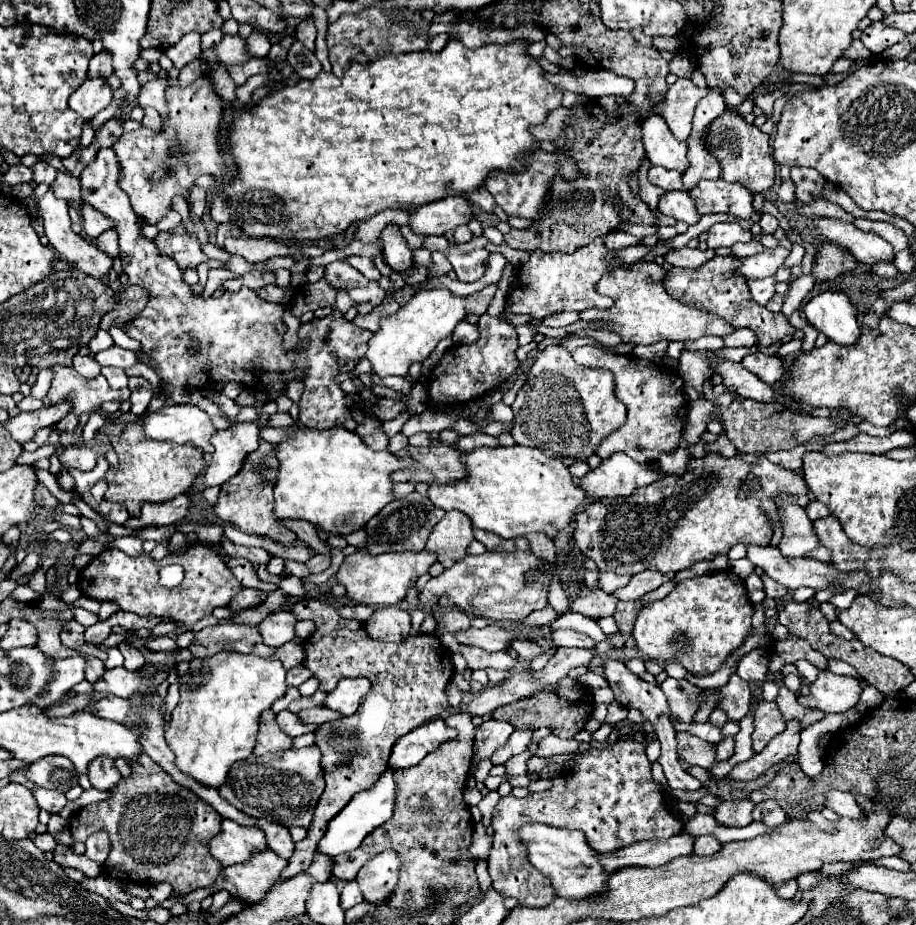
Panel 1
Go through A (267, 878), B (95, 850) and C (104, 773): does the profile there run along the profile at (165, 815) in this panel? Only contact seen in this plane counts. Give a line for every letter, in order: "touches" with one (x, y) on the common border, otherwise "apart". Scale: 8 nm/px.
A: touches (199, 887)
B: touches (108, 838)
C: touches (114, 785)

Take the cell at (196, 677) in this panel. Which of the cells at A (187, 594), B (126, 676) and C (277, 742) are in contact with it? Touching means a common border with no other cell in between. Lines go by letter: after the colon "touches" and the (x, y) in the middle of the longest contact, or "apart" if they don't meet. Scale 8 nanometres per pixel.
A: apart
B: apart
C: touches (258, 728)

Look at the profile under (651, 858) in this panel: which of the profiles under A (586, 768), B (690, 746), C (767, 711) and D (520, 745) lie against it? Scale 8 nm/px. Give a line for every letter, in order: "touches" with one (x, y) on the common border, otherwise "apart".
A: touches (642, 841)
B: apart
C: apart
D: apart

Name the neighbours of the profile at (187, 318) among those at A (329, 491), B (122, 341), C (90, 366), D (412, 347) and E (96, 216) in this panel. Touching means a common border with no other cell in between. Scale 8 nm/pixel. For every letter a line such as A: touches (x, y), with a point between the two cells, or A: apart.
A: touches (328, 428)
B: touches (134, 339)
C: apart
D: touches (367, 346)
E: touches (100, 211)

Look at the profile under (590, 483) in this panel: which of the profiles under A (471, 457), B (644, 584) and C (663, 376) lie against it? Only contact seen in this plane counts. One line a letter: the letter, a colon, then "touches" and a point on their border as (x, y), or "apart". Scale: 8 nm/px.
A: touches (583, 500)
B: apart
C: touches (630, 457)

